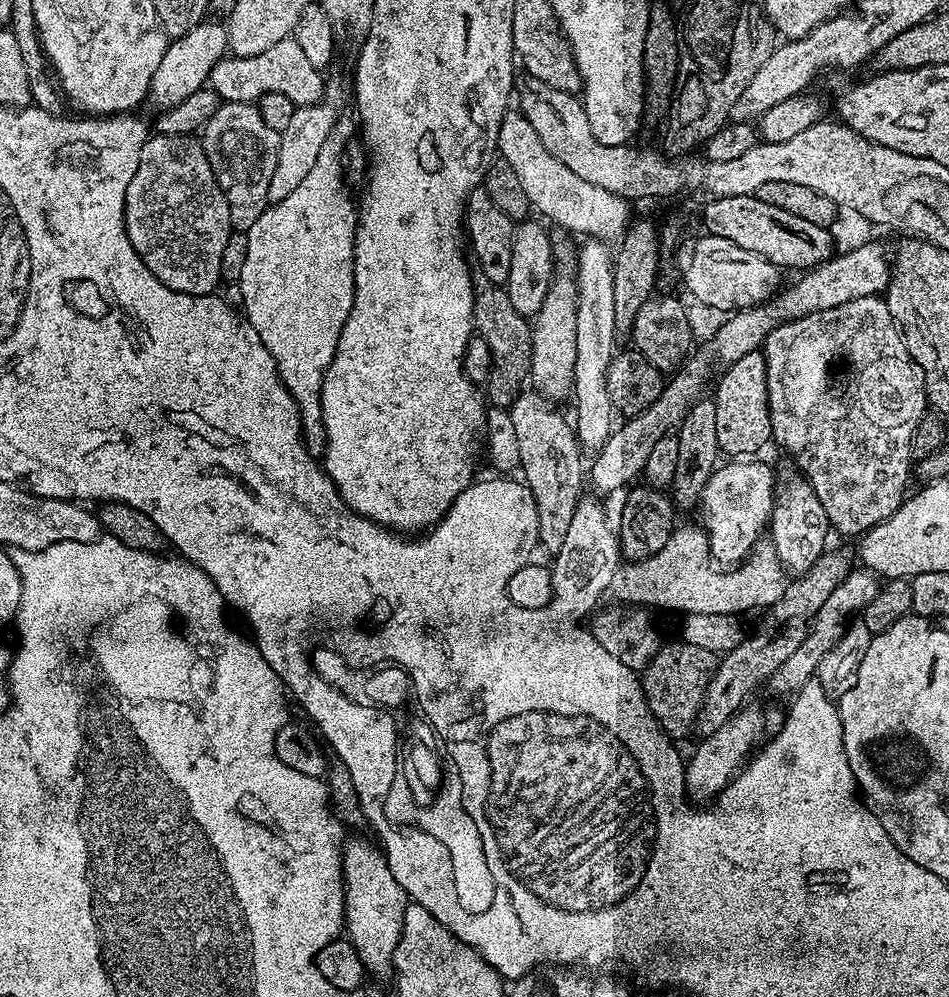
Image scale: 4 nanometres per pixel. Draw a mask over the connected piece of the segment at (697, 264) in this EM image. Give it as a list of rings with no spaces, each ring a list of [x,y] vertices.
[[[707,234],[701,237],[693,242],[688,265],[684,268],[684,284],[698,303],[716,312],[732,314],[739,309],[762,305],[773,295],[772,287],[778,275],[775,264],[762,258],[762,254],[754,254],[754,250],[742,250],[742,246],[726,242],[726,238]]]

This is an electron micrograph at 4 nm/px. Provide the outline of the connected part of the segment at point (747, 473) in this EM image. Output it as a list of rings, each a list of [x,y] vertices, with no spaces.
[[[756,462],[724,463],[717,467],[706,482],[698,503],[699,523],[707,535],[711,559],[717,565],[736,564],[747,558],[760,531],[763,528],[765,531],[769,523],[774,503],[774,472],[766,465],[752,464]]]

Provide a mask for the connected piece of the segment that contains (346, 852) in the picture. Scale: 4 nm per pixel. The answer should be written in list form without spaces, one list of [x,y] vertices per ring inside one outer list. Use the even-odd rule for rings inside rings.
[[[352,840],[343,845],[344,923],[346,938],[364,963],[363,971],[387,977],[392,967],[392,954],[402,934],[409,901],[405,899],[402,886],[394,882],[394,874],[390,874],[383,851],[373,844],[368,840]]]

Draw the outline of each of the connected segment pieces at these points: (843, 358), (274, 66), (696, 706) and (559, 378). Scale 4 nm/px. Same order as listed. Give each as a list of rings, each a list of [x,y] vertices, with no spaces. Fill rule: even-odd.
[[[879,295],[855,298],[854,301],[834,306],[833,309],[806,314],[805,317],[787,324],[780,324],[765,338],[762,351],[766,362],[768,417],[772,427],[772,440],[780,443],[792,455],[791,463],[799,468],[809,486],[814,490],[814,494],[818,496],[818,502],[822,502],[822,510],[826,510],[829,525],[835,531],[837,528],[838,531],[849,532],[853,538],[856,538],[875,524],[889,520],[906,499],[904,487],[908,484],[908,459],[912,456],[912,439],[920,428],[920,419],[923,418],[924,411],[927,413],[930,405],[924,389],[922,370],[914,362],[914,358],[910,358],[910,350],[906,350],[906,342],[901,338],[900,329],[897,328],[890,314],[887,299]]]
[[[289,38],[270,46],[270,50],[266,50],[263,54],[254,54],[253,56],[225,55],[224,59],[218,61],[214,66],[210,77],[210,87],[217,97],[224,102],[229,100],[256,102],[261,96],[273,92],[274,94],[286,94],[286,98],[290,98],[290,102],[299,106],[320,103],[326,92],[326,80],[320,76],[323,76],[321,69],[310,66],[310,61],[306,59],[306,54],[298,47],[296,39]]]
[[[683,642],[665,643],[652,656],[650,663],[642,670],[644,697],[653,718],[673,738],[684,736],[695,725],[706,694],[712,672],[717,668],[717,653],[702,650],[702,646],[690,646]]]
[[[557,239],[554,244],[554,260],[558,265],[559,274],[553,275],[552,284],[549,285],[546,298],[542,302],[542,310],[538,310],[530,328],[532,350],[530,384],[545,400],[561,402],[560,400],[569,399],[576,361],[578,294],[576,293],[574,244],[572,248],[570,241]]]

